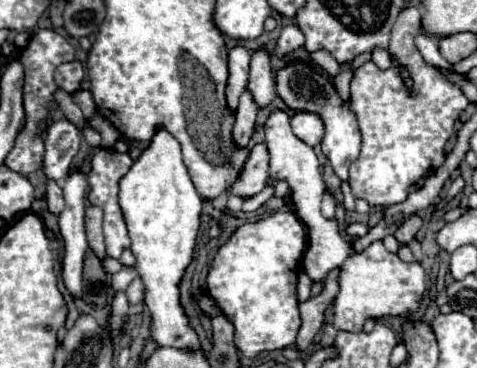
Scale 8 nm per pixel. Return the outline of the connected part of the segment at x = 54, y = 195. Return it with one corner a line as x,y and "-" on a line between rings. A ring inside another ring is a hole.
49,180
47,182
47,204
49,204
49,210
53,214
59,214
65,208
65,200
63,200
61,186
55,180

